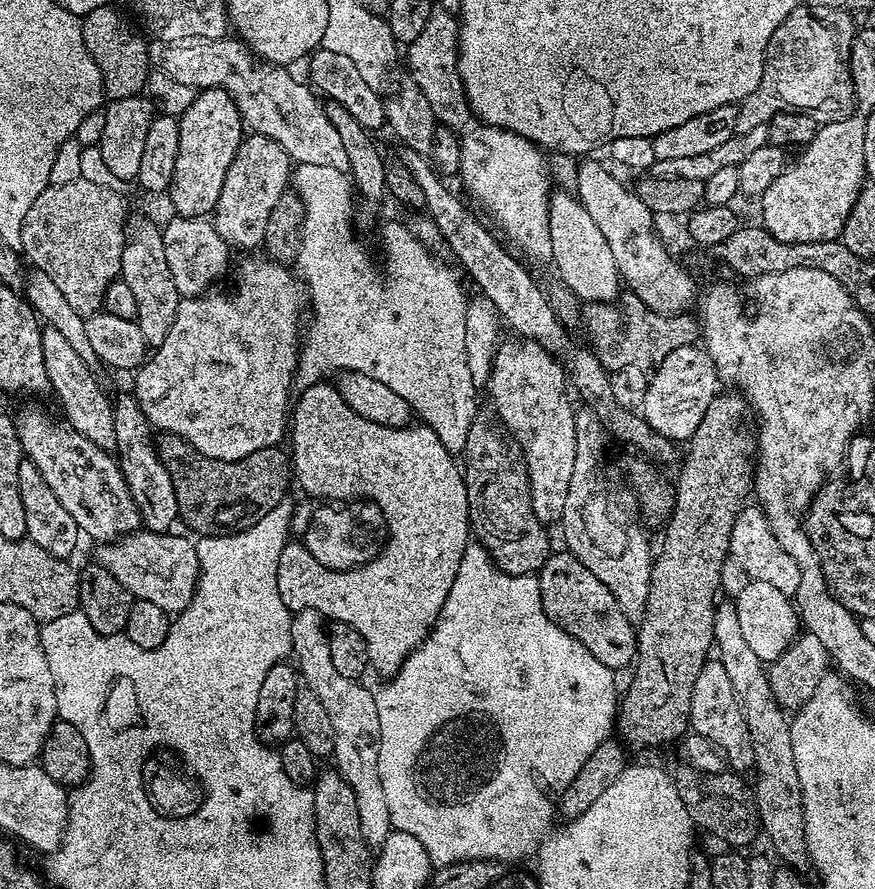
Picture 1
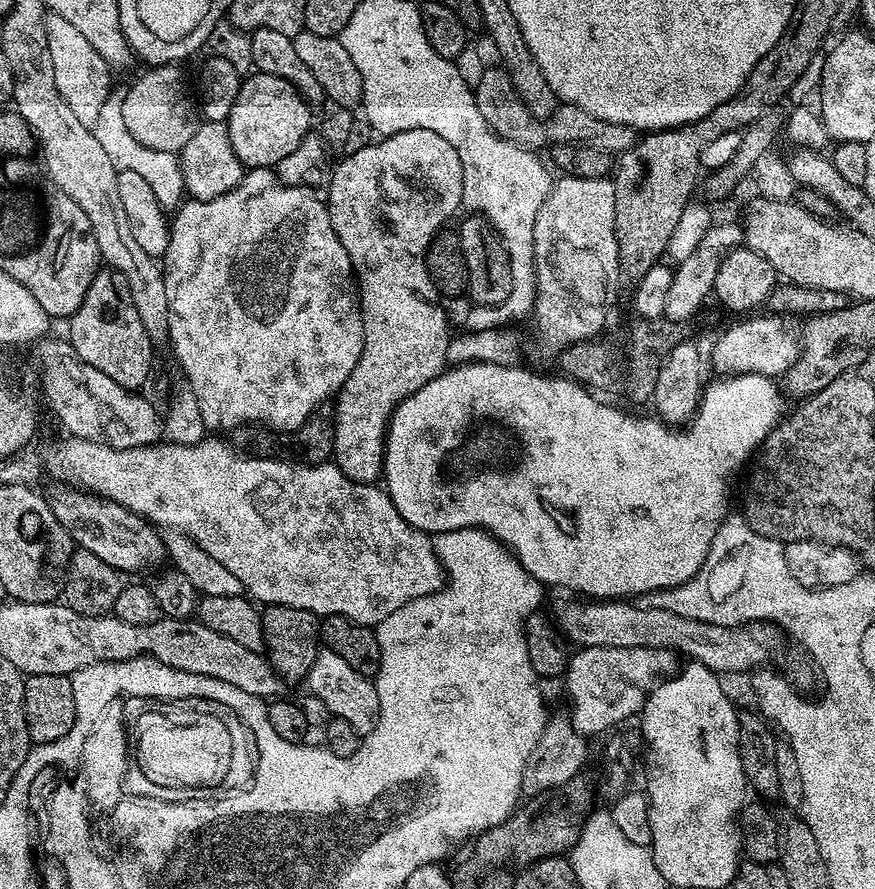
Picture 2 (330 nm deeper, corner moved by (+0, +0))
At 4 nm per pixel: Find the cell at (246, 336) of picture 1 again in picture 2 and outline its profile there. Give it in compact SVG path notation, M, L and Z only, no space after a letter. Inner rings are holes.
M254 168L245 171L240 184L234 190L209 200L185 199L175 209L170 220L168 231L169 246L162 257L164 281L166 282L166 298L168 299L168 340L172 344L172 352L180 363L183 379L194 390L198 398L198 410L202 410L202 422L216 434L225 428L241 428L244 424L264 425L273 432L292 433L310 418L310 414L318 405L331 401L340 387L350 378L354 366L358 366L358 358L362 358L364 349L364 315L360 313L358 295L358 277L352 271L350 254L346 254L346 246L338 242L338 234L334 234L334 226L330 222L328 205L310 188L286 186L276 177L270 168Z

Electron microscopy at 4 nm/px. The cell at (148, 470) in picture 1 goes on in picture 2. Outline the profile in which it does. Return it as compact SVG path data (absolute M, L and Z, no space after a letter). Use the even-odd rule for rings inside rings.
M104 266L89 284L81 306L66 320L66 339L74 346L78 356L107 377L129 390L140 390L152 372L154 345L142 326L142 318L130 298L130 286L120 272Z

